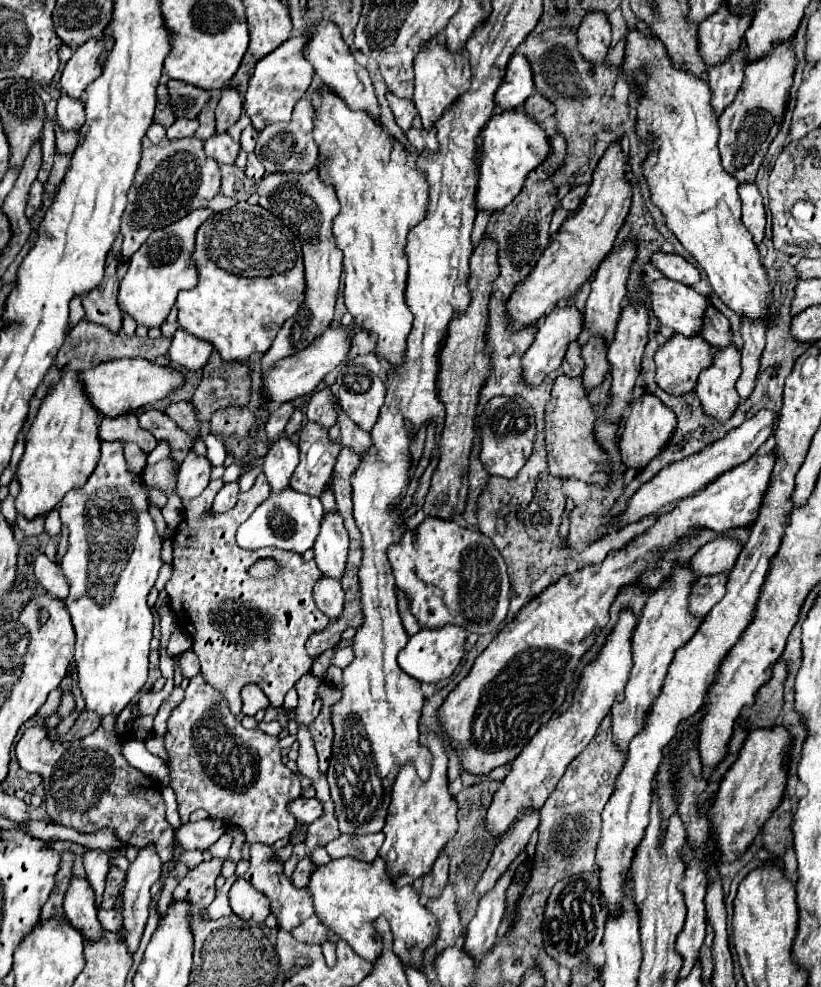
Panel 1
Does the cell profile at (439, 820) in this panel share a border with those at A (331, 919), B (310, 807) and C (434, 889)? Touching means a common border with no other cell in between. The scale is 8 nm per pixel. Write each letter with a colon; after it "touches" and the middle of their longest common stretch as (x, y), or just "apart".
A: touches (390, 877)
B: apart
C: touches (431, 868)

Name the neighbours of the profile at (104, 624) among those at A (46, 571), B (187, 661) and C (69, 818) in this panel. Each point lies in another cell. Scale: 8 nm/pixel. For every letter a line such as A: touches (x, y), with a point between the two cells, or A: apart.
A: touches (65, 579)
B: apart
C: touches (109, 715)

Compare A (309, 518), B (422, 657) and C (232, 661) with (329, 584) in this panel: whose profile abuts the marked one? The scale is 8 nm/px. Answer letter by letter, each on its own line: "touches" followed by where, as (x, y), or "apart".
A: apart
B: apart
C: touches (315, 602)

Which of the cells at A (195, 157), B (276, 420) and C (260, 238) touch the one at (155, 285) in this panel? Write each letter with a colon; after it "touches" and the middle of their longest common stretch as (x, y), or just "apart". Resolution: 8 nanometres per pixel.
A: touches (165, 227)
B: apart
C: touches (193, 262)

